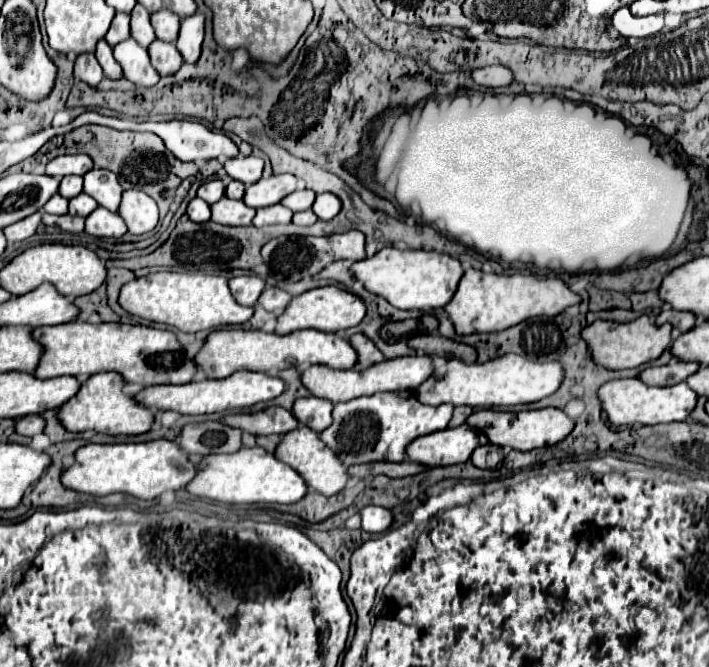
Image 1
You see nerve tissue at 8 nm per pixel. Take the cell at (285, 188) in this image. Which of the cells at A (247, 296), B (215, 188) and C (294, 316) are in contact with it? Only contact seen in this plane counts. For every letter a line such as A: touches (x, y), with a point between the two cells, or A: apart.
A: apart
B: apart
C: apart

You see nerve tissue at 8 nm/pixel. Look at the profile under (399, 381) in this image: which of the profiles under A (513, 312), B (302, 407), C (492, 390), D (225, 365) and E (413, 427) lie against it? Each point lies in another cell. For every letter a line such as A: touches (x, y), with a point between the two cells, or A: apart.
A: apart
B: touches (322, 398)
C: touches (425, 379)
D: touches (327, 367)
E: touches (373, 393)

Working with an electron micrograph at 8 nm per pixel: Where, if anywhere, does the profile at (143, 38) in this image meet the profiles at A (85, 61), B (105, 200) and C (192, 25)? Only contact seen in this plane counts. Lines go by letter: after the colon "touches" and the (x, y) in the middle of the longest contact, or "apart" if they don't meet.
A: apart
B: apart
C: apart

